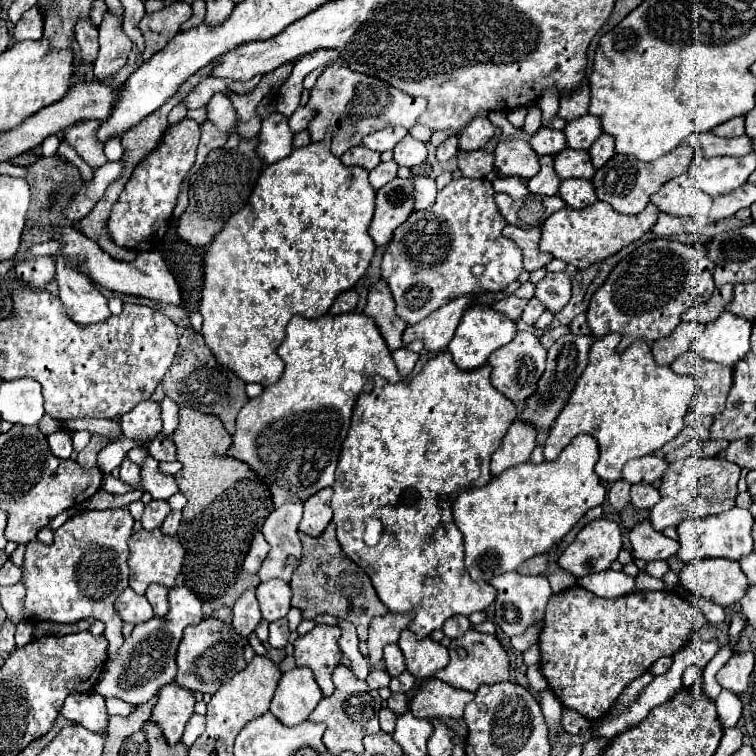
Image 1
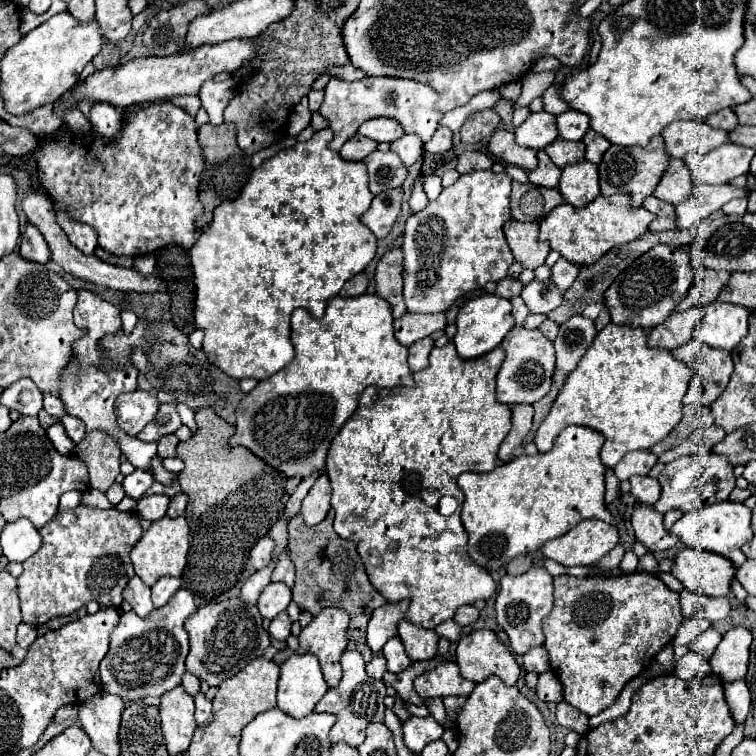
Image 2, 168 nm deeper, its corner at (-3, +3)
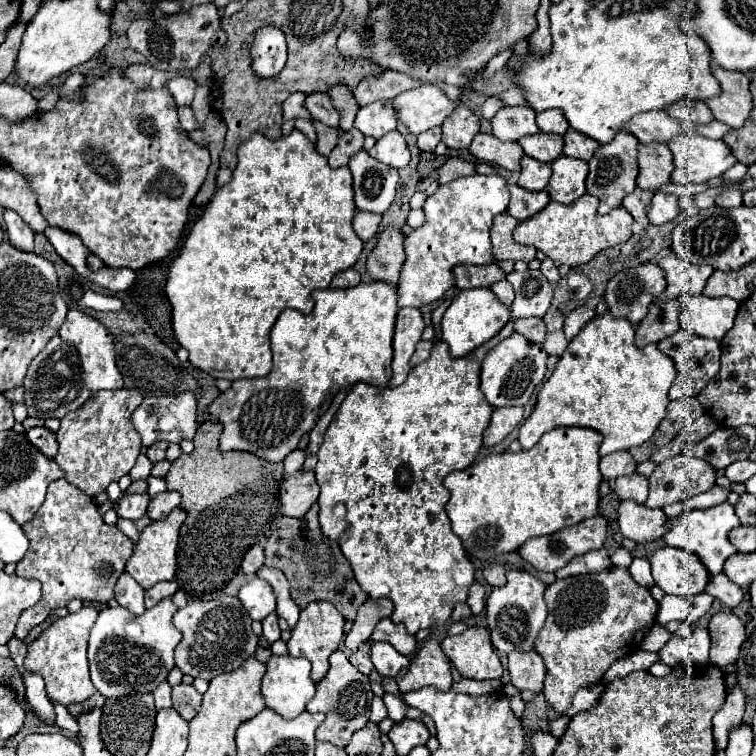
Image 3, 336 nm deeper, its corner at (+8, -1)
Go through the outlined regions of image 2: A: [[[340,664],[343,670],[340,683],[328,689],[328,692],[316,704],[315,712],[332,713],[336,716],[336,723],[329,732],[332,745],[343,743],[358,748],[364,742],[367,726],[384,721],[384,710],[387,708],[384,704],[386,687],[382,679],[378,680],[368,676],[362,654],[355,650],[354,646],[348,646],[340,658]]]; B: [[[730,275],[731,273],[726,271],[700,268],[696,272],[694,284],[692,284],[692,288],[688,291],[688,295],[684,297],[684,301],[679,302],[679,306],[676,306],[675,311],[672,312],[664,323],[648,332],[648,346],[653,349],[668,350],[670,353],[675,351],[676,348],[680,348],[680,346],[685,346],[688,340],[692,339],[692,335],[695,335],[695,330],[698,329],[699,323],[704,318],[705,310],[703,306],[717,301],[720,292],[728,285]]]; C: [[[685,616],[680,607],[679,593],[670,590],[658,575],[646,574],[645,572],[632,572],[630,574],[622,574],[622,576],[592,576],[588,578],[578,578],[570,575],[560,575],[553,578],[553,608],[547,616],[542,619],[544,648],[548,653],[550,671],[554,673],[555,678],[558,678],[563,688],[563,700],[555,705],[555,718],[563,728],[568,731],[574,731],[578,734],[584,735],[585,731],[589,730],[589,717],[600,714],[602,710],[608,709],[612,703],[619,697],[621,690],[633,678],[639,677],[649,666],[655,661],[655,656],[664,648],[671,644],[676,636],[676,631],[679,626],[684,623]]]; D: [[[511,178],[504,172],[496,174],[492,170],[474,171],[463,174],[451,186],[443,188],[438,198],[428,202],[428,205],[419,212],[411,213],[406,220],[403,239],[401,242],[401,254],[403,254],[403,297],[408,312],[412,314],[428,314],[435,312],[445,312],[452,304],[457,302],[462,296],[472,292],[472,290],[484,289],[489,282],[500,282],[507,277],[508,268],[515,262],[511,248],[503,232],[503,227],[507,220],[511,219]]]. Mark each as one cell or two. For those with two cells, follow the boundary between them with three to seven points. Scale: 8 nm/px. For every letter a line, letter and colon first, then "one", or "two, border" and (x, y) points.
A: one
B: two, border (702, 306), (696, 305), (683, 311), (675, 311)
C: two, border (563, 700), (582, 711), (588, 717)
D: one

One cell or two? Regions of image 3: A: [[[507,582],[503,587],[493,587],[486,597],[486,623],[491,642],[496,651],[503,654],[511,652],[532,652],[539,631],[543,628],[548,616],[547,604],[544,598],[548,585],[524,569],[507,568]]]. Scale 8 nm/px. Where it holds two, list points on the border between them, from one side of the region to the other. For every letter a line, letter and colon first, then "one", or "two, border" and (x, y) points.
A: one

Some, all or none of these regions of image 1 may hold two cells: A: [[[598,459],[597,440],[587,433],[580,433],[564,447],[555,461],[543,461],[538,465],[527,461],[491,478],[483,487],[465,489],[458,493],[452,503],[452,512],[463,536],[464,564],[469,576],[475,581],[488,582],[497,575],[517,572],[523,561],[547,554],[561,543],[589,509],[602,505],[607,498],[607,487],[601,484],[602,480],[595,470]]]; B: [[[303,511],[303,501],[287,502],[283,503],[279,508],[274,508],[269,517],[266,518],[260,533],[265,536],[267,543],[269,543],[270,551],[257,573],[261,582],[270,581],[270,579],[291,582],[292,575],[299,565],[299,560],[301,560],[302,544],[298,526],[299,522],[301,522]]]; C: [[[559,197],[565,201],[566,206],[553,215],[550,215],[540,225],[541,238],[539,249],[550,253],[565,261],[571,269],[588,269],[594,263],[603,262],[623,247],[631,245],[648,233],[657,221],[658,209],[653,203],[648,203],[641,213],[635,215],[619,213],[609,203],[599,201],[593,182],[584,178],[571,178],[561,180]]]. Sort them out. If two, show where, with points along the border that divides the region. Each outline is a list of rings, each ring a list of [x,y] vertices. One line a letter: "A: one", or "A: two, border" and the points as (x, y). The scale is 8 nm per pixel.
A: one
B: one
C: two, border (598, 200), (578, 209), (566, 206)

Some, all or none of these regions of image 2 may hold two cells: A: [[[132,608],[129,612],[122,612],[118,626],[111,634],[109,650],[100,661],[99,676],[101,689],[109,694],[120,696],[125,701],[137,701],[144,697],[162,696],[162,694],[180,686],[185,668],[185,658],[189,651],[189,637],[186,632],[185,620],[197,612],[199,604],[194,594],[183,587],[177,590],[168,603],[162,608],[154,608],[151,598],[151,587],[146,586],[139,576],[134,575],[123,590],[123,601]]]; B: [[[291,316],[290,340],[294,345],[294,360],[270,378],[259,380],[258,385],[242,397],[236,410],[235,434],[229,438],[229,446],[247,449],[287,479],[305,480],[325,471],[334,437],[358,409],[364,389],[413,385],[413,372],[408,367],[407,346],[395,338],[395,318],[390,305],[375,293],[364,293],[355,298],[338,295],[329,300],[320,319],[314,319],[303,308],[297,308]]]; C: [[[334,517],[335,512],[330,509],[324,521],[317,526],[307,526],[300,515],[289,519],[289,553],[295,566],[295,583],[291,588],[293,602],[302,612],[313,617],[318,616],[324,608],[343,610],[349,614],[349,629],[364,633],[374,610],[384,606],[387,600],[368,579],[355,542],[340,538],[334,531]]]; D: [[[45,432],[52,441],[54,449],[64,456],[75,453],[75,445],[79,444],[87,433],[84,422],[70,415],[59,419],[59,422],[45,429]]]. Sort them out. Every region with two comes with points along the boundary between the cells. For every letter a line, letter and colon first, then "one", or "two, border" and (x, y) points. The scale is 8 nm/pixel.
A: two, border (155, 609), (145, 616), (141, 616), (132, 610)
B: one
C: one
D: two, border (59, 420), (67, 433), (74, 445)

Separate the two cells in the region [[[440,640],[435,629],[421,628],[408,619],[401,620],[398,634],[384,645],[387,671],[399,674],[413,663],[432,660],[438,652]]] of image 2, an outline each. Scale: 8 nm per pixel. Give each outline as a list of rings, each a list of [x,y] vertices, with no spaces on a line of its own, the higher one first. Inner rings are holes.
[[[408,619],[401,620],[398,626],[398,637],[412,663],[432,660],[438,652],[440,640],[435,629],[421,628]]]
[[[397,635],[386,642],[382,653],[387,663],[387,671],[393,674],[399,674],[399,672],[403,672],[413,664],[405,652],[400,637]]]

